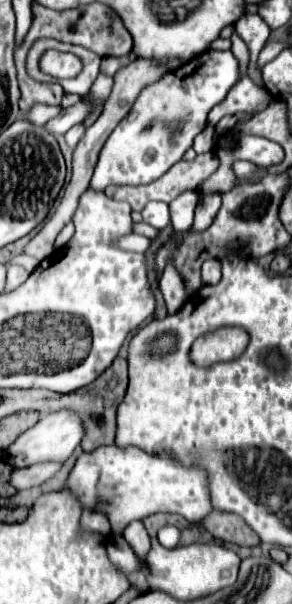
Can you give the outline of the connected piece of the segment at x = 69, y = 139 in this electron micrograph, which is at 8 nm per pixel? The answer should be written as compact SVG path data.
M76 124L76 126L72 126L68 132L66 132L66 144L70 146L70 148L76 148L76 144L80 142L80 138L84 136L84 126L82 124Z

